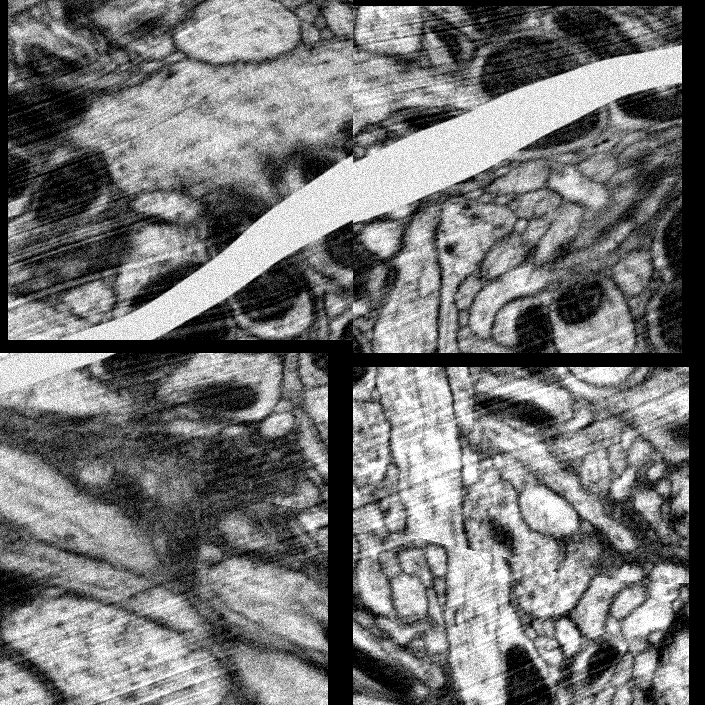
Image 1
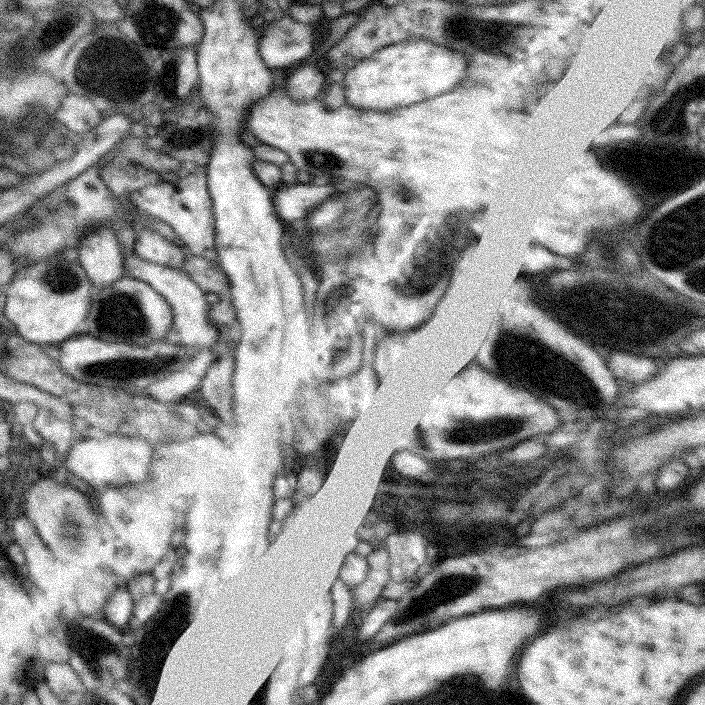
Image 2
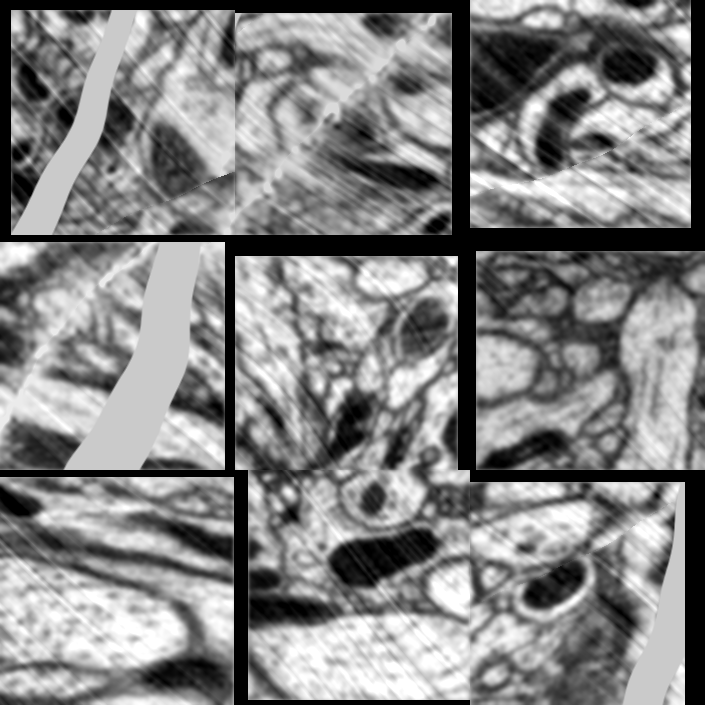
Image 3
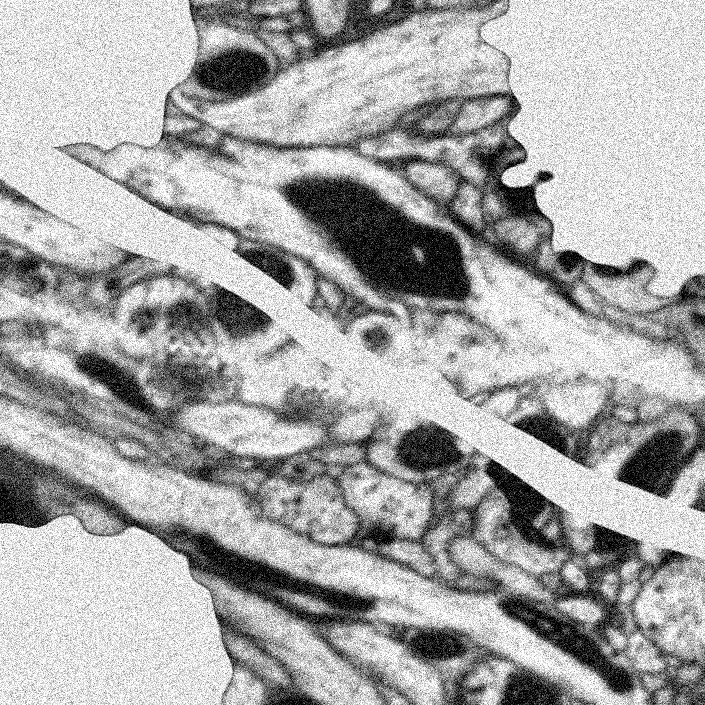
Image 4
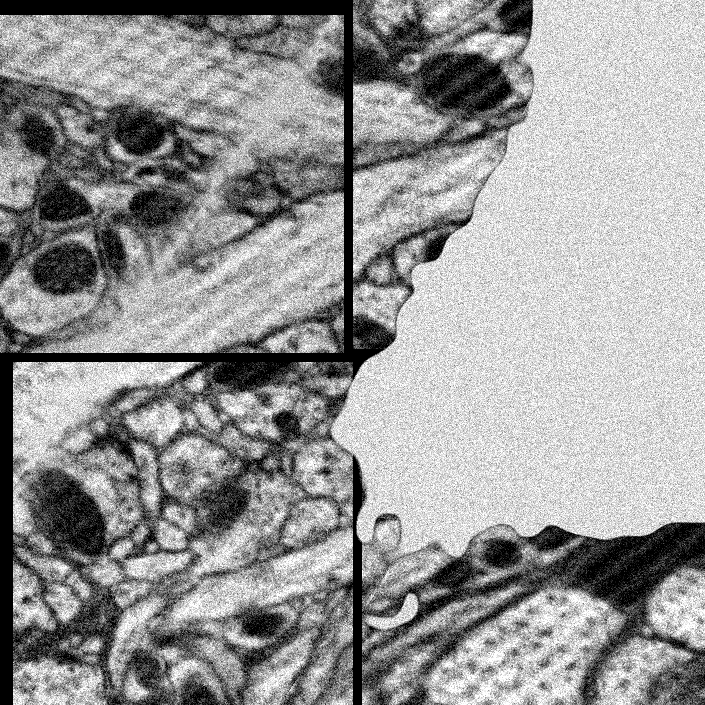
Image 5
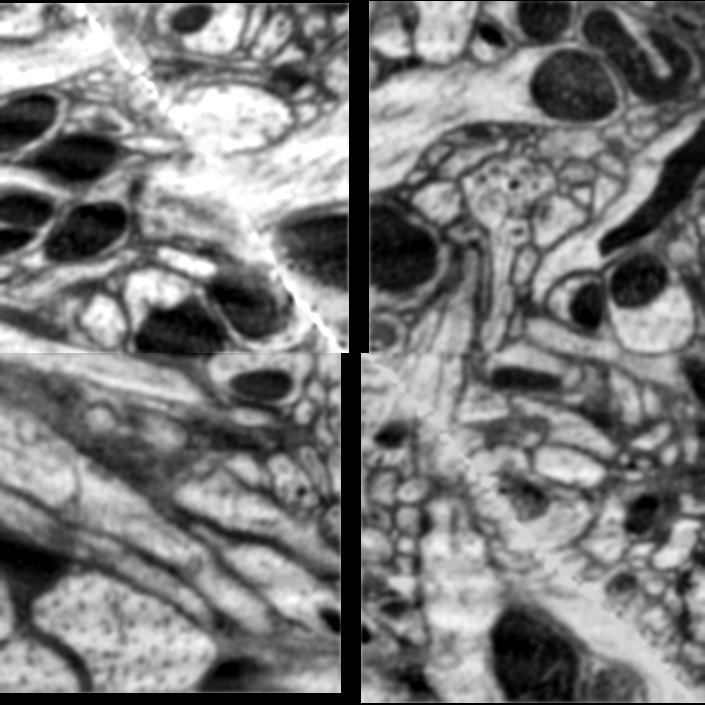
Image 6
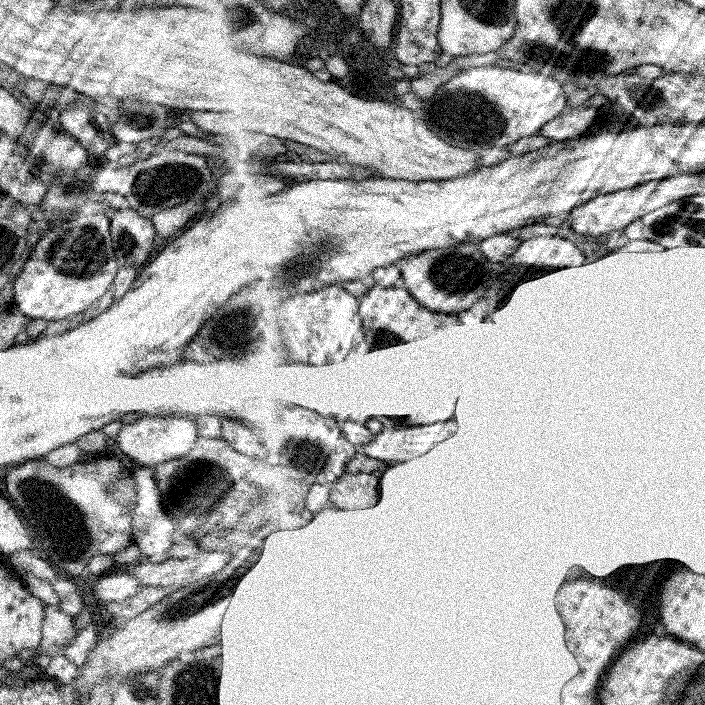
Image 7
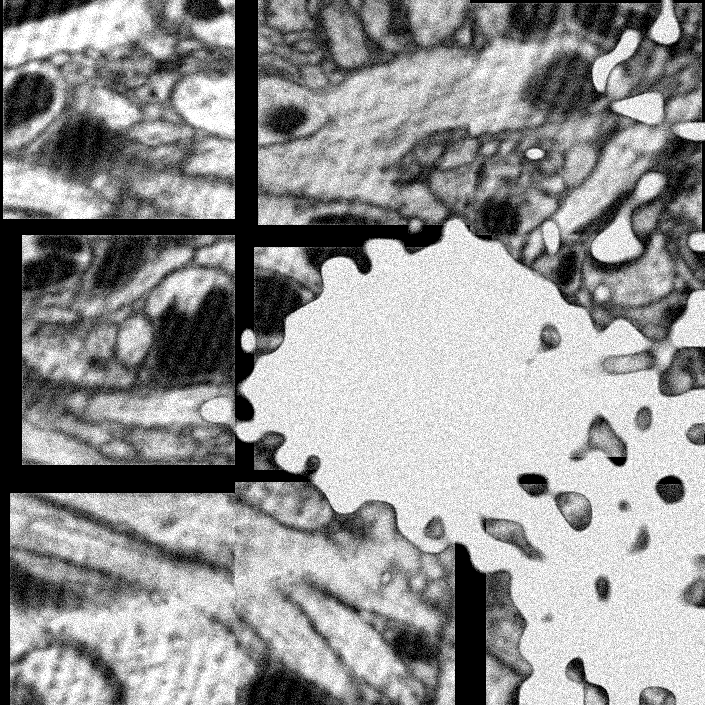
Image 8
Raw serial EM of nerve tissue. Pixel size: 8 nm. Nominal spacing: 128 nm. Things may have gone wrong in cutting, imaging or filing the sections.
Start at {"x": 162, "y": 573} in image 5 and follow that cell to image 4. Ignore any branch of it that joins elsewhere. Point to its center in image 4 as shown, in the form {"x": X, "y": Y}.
{"x": 475, "y": 560}

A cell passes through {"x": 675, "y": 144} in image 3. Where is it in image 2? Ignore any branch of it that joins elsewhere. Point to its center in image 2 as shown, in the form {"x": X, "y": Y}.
{"x": 324, "y": 413}

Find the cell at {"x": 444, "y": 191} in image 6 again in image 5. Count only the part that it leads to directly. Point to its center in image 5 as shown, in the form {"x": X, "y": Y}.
{"x": 230, "y": 225}

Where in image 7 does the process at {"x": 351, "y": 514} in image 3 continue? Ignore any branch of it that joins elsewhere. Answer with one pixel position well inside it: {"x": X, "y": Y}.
{"x": 476, "y": 10}

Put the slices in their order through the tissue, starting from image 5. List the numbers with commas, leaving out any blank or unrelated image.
5, 7, 4, 8, 6, 1, 2, 3

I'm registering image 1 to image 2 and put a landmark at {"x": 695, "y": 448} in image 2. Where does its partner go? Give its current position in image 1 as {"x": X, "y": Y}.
{"x": 67, "y": 458}

